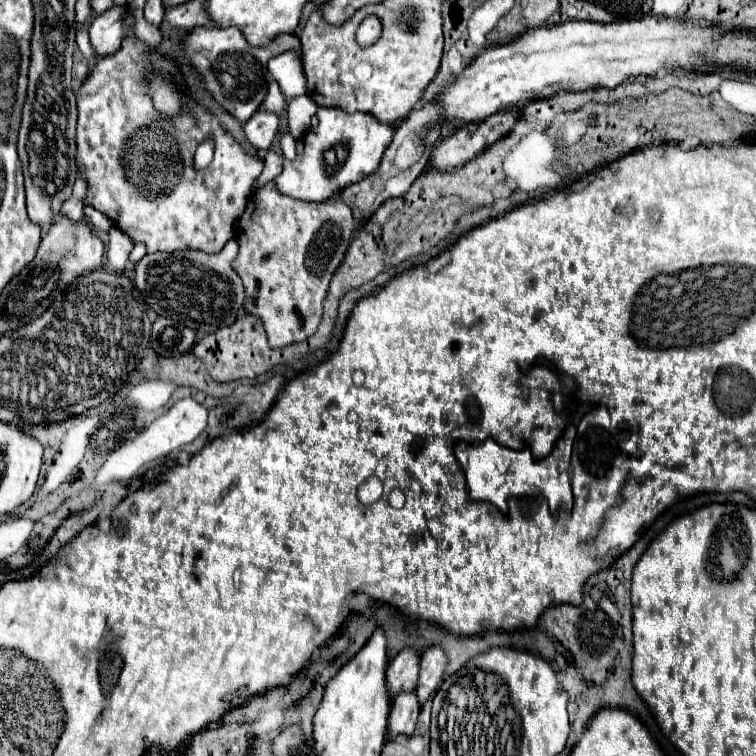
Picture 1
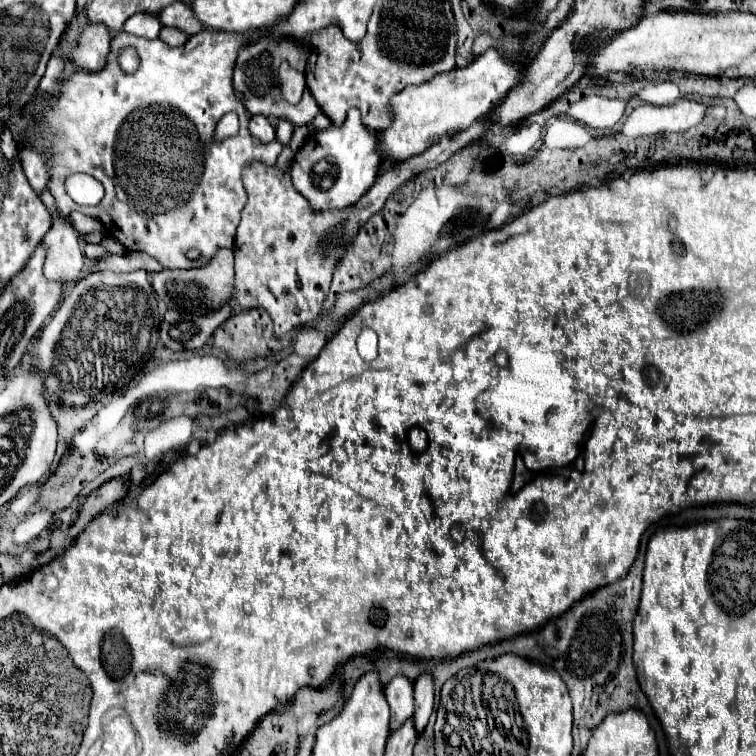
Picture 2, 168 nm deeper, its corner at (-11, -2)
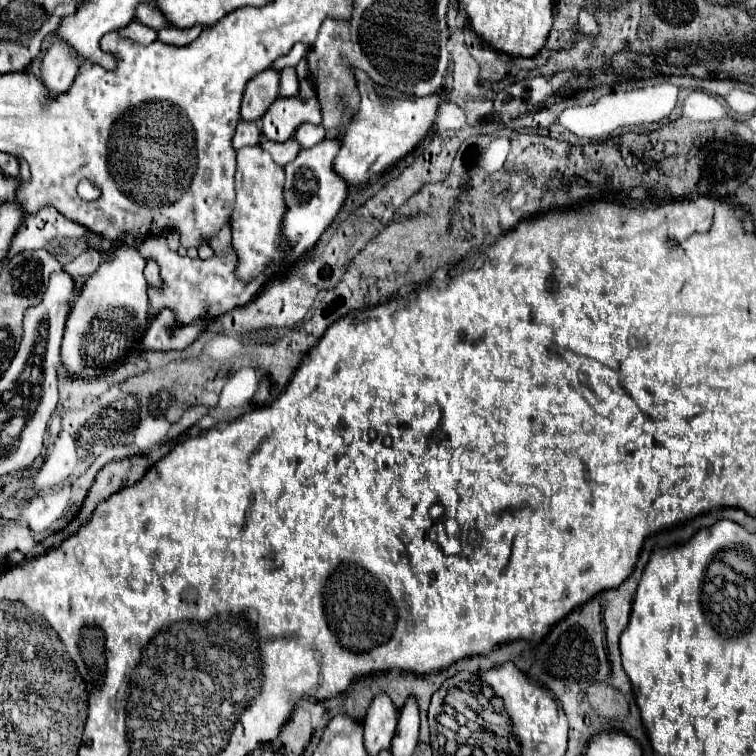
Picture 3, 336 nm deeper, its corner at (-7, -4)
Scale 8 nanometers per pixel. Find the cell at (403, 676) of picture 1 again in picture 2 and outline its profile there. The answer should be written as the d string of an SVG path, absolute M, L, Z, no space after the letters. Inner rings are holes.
M394 677L384 689L384 697L390 705L390 731L394 733L414 715L414 685L404 677Z

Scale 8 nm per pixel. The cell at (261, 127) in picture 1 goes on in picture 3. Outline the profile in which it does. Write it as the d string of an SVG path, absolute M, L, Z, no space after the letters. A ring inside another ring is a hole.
M240 121L234 133L234 149L242 149L246 145L258 145L262 139L260 127L258 123L250 123L250 121Z

